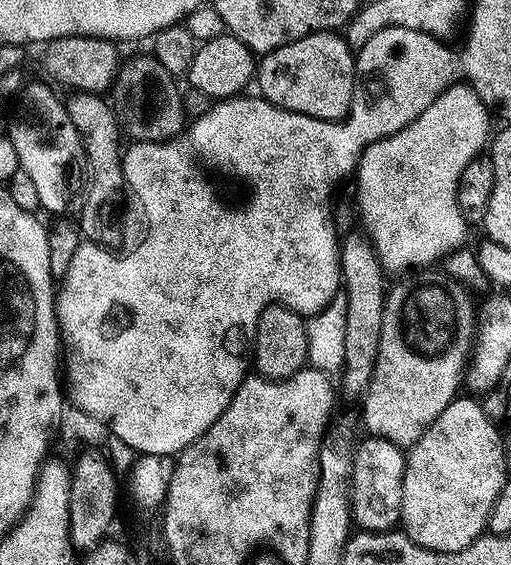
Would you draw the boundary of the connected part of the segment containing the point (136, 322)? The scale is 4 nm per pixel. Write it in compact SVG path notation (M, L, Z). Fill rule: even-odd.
M384 28L379 30L375 35L370 38L370 40L365 43L361 49L356 53L355 56L355 75L353 78L353 97L351 98L351 106L349 107L349 113L344 117L343 120L320 120L319 118L311 118L307 114L295 114L291 110L283 110L282 108L276 108L271 102L261 99L260 95L252 94L238 94L235 96L230 96L228 98L218 99L216 102L210 103L209 109L204 112L201 116L192 117L191 123L187 128L187 136L193 140L181 139L171 139L164 142L158 142L155 140L142 140L140 142L133 142L124 149L123 159L121 165L123 166L123 174L125 175L125 188L128 191L133 191L139 199L145 200L145 216L149 219L149 233L145 236L145 241L138 246L134 252L129 252L125 257L116 256L116 251L110 250L108 247L91 244L88 242L82 242L77 245L75 250L75 256L71 258L69 265L65 268L64 276L60 277L59 287L55 292L55 309L57 312L57 330L59 333L60 343L69 351L69 380L67 376L67 396L69 396L76 407L83 409L87 414L91 414L97 420L104 422L109 428L114 437L122 439L127 446L133 448L134 453L140 455L167 455L173 456L176 453L181 452L186 448L191 442L195 442L195 438L199 438L204 434L204 432L209 429L209 427L215 422L215 418L219 418L219 414L223 414L223 410L227 410L227 406L231 402L231 398L235 398L235 394L239 390L239 386L247 375L247 369L245 369L245 356L247 360L247 353L250 351L251 345L253 343L253 338L257 334L257 323L259 318L263 314L263 310L269 304L283 304L285 307L290 308L300 315L302 318L308 318L310 316L316 315L318 312L323 312L326 307L328 307L332 298L335 297L338 291L342 289L343 281L341 279L341 245L342 241L337 240L337 224L333 221L333 195L337 192L337 187L344 182L345 179L352 177L357 171L357 163L361 161L361 155L367 150L367 146L371 146L376 140L382 140L387 138L391 134L395 134L399 130L403 130L408 126L408 124L415 118L419 118L419 114L423 114L423 110L427 110L427 106L431 106L431 102L435 102L435 98L439 98L439 94L443 94L446 88L450 84L454 83L459 76L459 60L448 48L446 41L444 39L432 36L431 34L423 34L422 32L416 32L415 30L407 30L406 28ZM197 156L206 164L209 168L218 168L225 176L234 176L237 180L245 180L245 184L249 187L249 201L246 202L242 208L232 208L229 204L221 204L221 200L217 197L217 192L213 189L213 184L211 181L205 177L205 172L203 169L197 165Z

